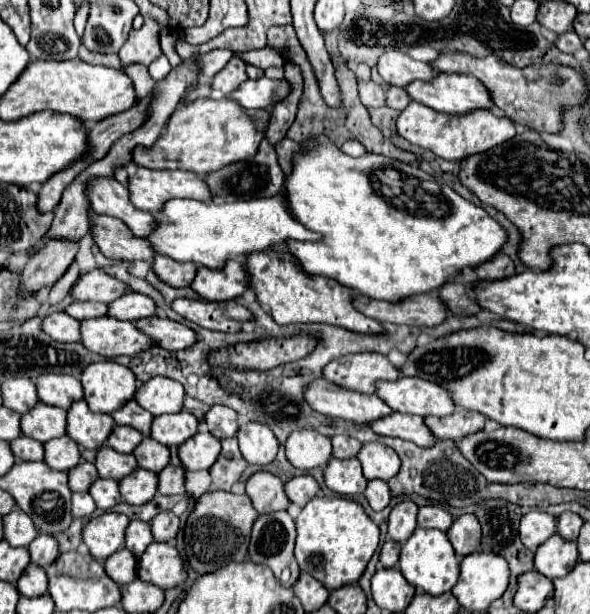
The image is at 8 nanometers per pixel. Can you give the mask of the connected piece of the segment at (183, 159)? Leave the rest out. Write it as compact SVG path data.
M197 98L191 104L179 106L169 122L165 124L163 134L149 148L135 146L131 160L135 166L153 168L153 170L191 170L199 176L219 170L231 162L253 158L261 138L265 136L267 124L265 110L245 110L231 98Z

